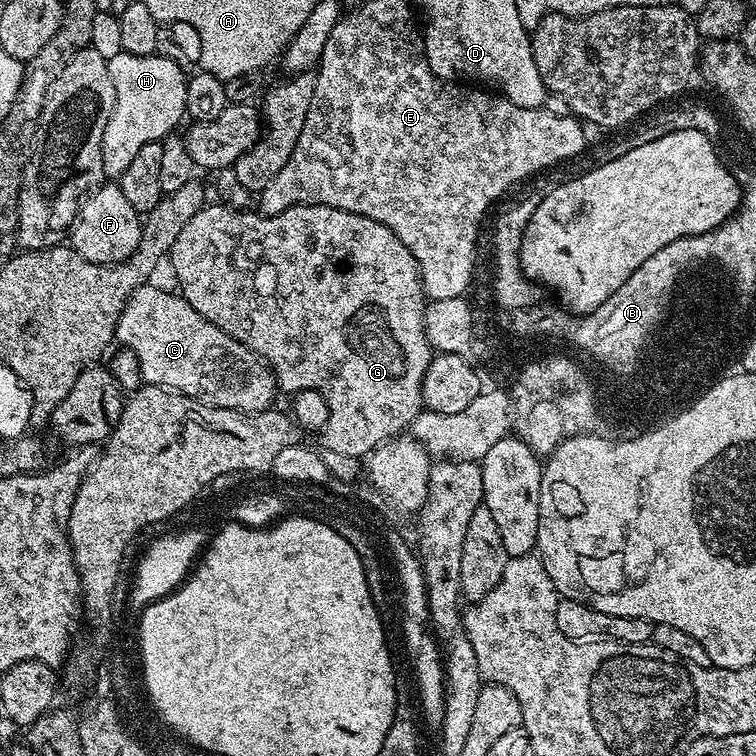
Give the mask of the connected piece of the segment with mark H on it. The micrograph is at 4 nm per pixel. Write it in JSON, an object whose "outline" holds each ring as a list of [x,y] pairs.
{"outline":[[[122,51],[108,60],[110,82],[114,82],[114,110],[106,122],[106,130],[102,130],[102,166],[105,177],[119,178],[130,166],[130,162],[138,155],[142,146],[163,141],[165,136],[173,135],[185,119],[187,84],[185,69],[179,68],[159,54],[154,56],[139,56]]]}

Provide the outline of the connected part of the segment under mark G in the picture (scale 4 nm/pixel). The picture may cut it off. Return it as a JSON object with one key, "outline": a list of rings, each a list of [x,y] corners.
{"outline":[[[208,202],[204,207],[182,226],[182,234],[178,234],[178,242],[174,242],[170,253],[172,272],[180,283],[179,295],[184,297],[202,318],[214,322],[226,334],[230,334],[238,342],[255,352],[276,375],[276,383],[281,393],[295,394],[302,390],[318,390],[322,398],[330,406],[330,418],[327,431],[332,432],[330,446],[335,453],[367,457],[372,451],[388,440],[399,437],[403,430],[411,429],[414,418],[424,408],[422,398],[422,382],[426,378],[426,370],[432,362],[434,349],[426,338],[424,329],[424,310],[426,297],[420,281],[420,267],[416,259],[402,242],[382,222],[374,222],[374,218],[366,218],[362,214],[347,212],[341,208],[331,208],[325,204],[295,204],[293,208],[282,210],[282,214],[265,216],[256,210],[240,211],[228,208],[221,202]]]}

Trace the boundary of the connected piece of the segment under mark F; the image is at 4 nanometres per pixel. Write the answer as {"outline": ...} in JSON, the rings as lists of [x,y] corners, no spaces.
{"outline":[[[105,182],[88,193],[70,229],[70,246],[95,264],[123,264],[140,244],[142,216],[126,202],[119,183]]]}

